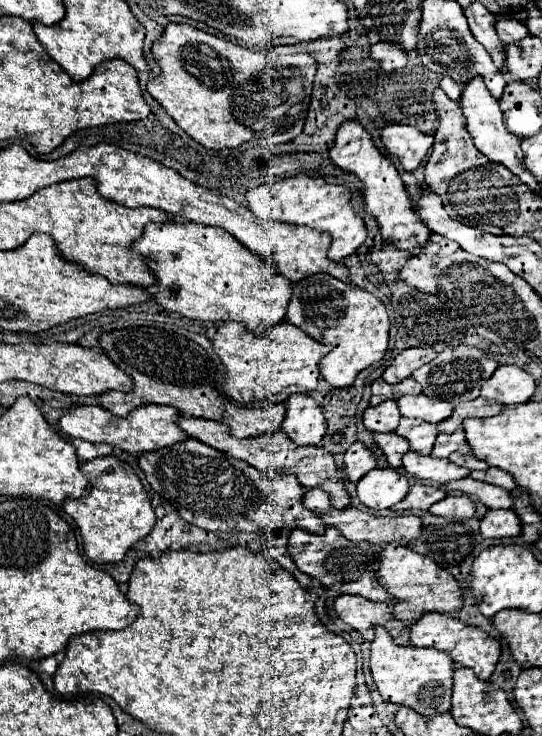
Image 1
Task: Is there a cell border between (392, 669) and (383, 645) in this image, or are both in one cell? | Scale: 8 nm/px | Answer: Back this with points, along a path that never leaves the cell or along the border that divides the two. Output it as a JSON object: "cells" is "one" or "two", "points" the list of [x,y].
{"cells":"one","points":[[387,657]]}

